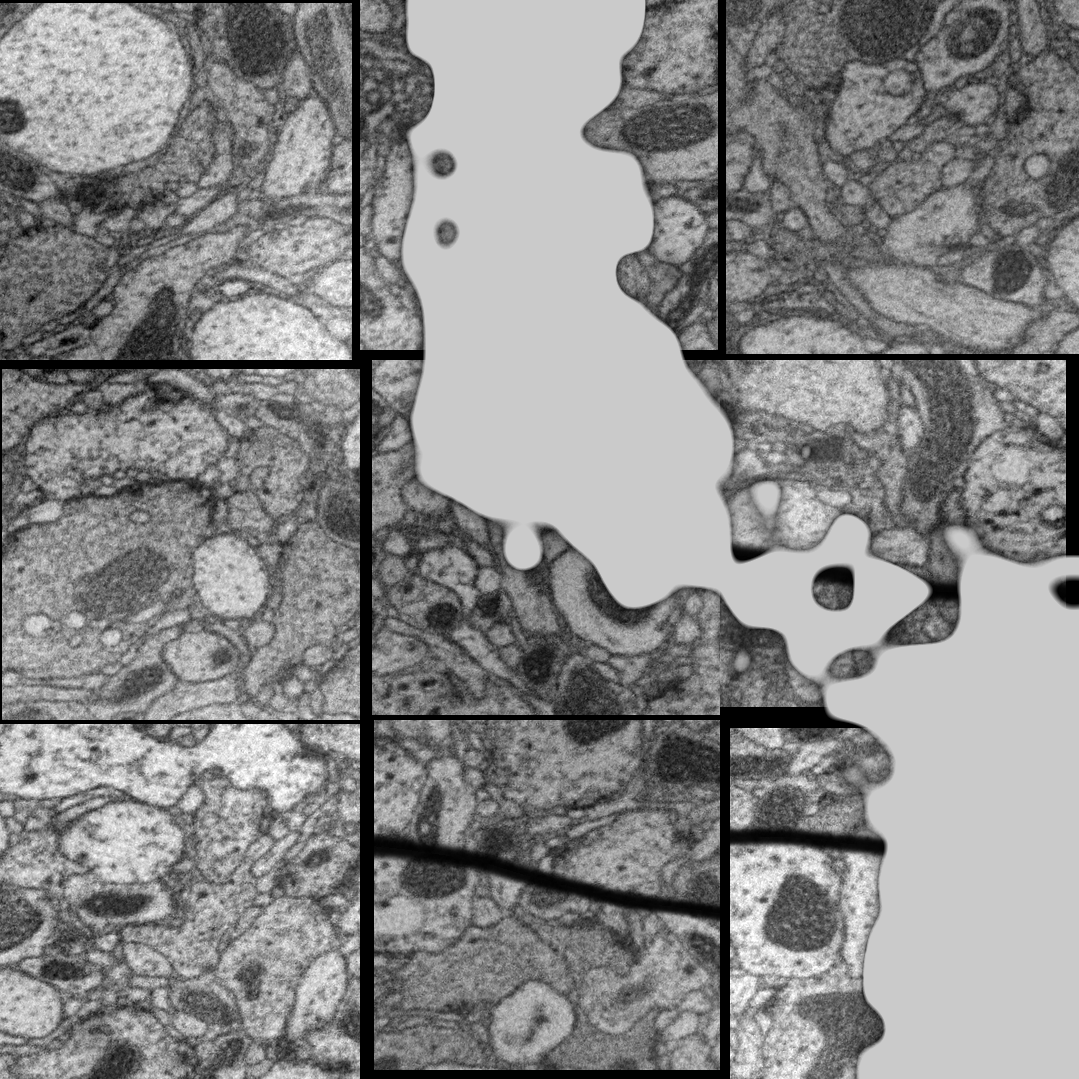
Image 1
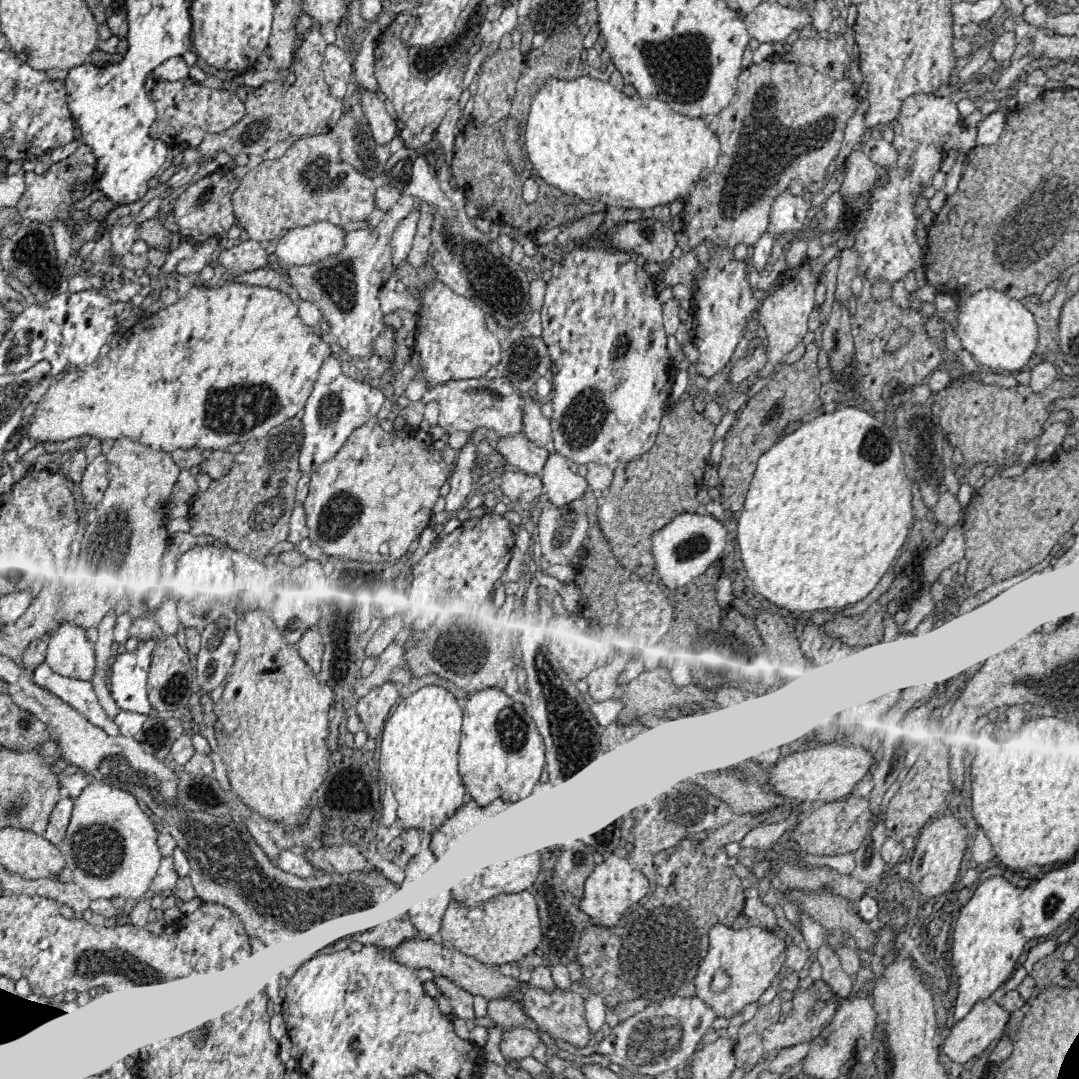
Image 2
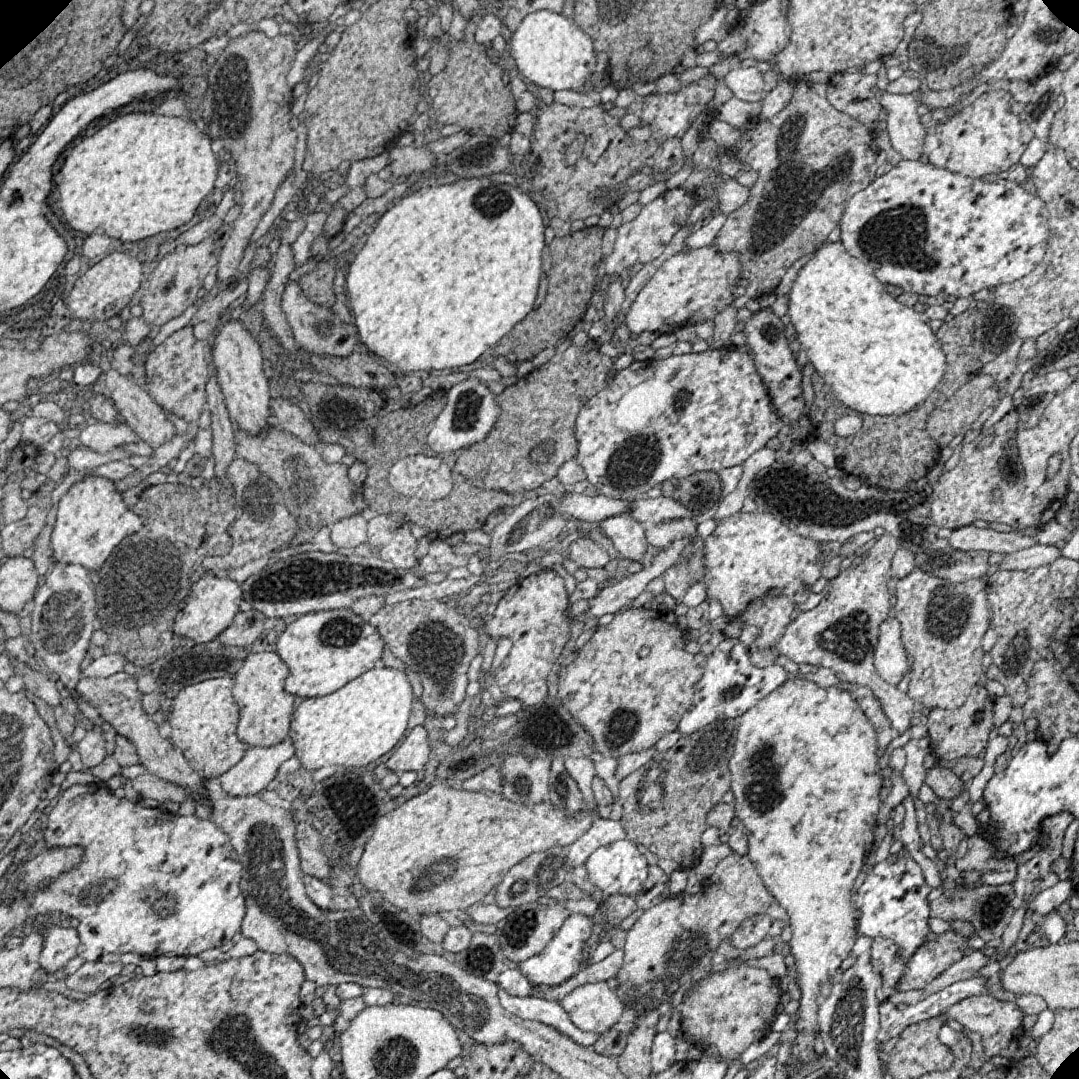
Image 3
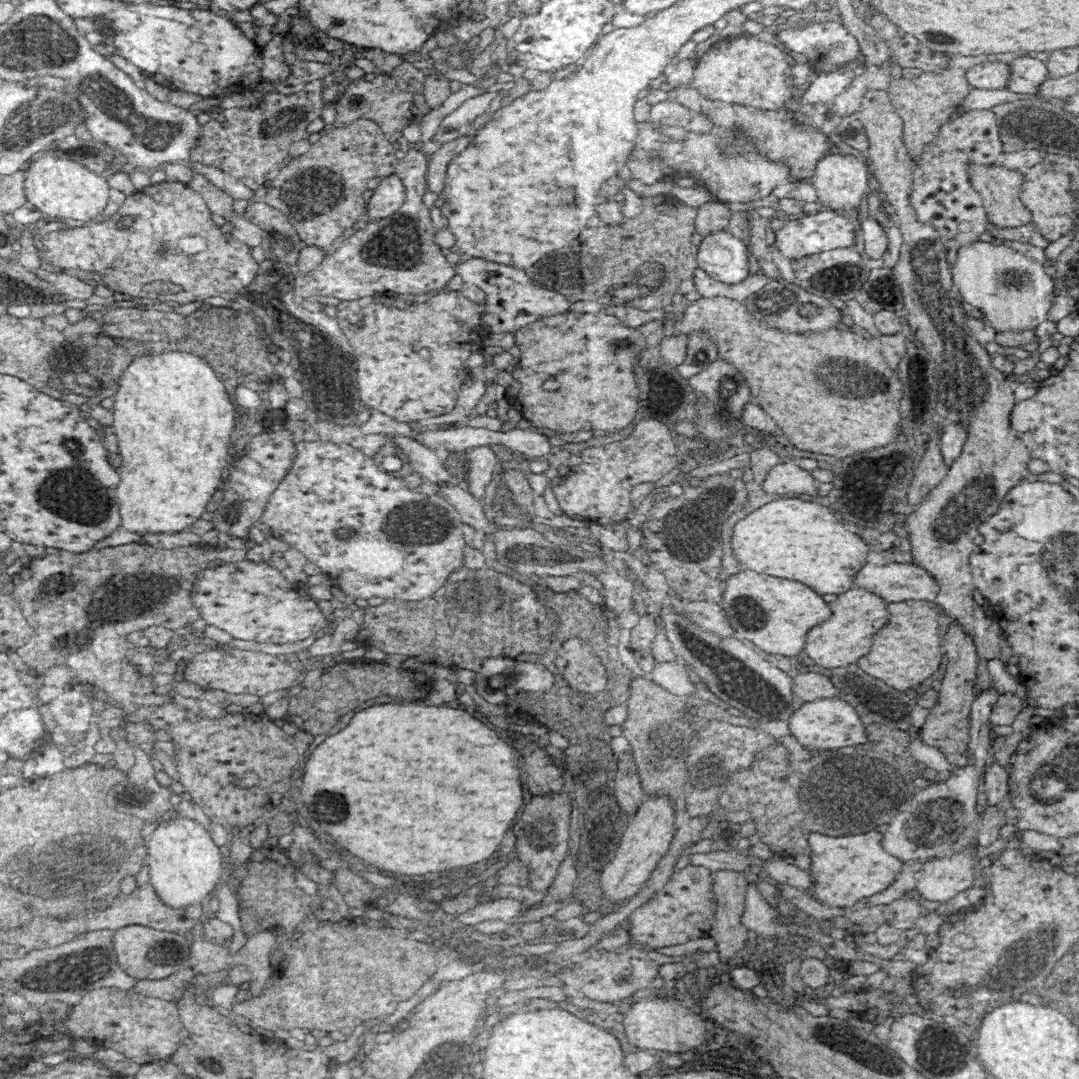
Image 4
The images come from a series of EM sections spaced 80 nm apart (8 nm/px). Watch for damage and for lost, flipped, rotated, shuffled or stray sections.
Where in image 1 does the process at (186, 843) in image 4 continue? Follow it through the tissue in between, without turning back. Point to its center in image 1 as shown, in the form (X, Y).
(231, 578)

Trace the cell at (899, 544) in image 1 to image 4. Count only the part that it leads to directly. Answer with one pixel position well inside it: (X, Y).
(895, 582)

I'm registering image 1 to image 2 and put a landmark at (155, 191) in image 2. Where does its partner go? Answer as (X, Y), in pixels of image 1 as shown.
(318, 811)

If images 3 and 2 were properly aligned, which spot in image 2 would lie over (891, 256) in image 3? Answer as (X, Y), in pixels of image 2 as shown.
(662, 79)

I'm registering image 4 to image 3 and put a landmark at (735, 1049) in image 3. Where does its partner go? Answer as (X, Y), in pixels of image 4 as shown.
(769, 44)

